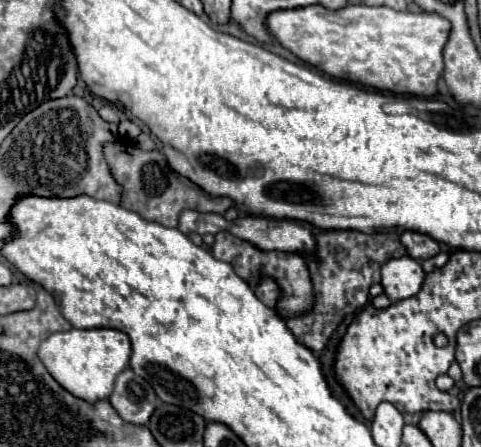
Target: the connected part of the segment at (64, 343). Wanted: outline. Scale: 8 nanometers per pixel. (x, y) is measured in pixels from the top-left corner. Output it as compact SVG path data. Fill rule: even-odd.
M70 329L50 335L40 345L38 357L48 373L74 397L96 403L110 397L116 375L128 365L130 339L126 333L116 329Z

